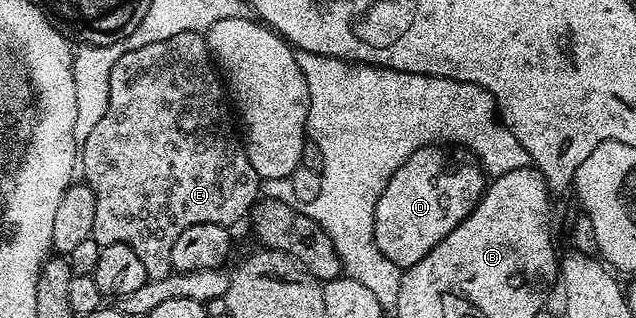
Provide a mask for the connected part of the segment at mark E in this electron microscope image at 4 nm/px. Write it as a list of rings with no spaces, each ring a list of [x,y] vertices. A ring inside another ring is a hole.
[[[178,33],[169,39],[161,39],[161,43],[149,43],[145,47],[137,47],[115,61],[109,75],[109,103],[105,107],[105,115],[101,115],[97,127],[93,127],[93,131],[89,131],[81,141],[81,177],[93,191],[95,200],[92,237],[98,240],[100,246],[128,245],[130,249],[137,251],[137,259],[141,259],[141,264],[145,266],[150,279],[165,279],[165,275],[173,272],[171,268],[173,243],[177,243],[177,235],[181,235],[181,231],[185,231],[190,225],[217,223],[231,227],[234,226],[234,221],[239,221],[242,217],[244,220],[248,216],[249,210],[260,196],[261,178],[251,169],[247,152],[243,150],[240,138],[237,136],[237,129],[229,112],[229,101],[225,96],[225,85],[212,62],[204,34]]]

